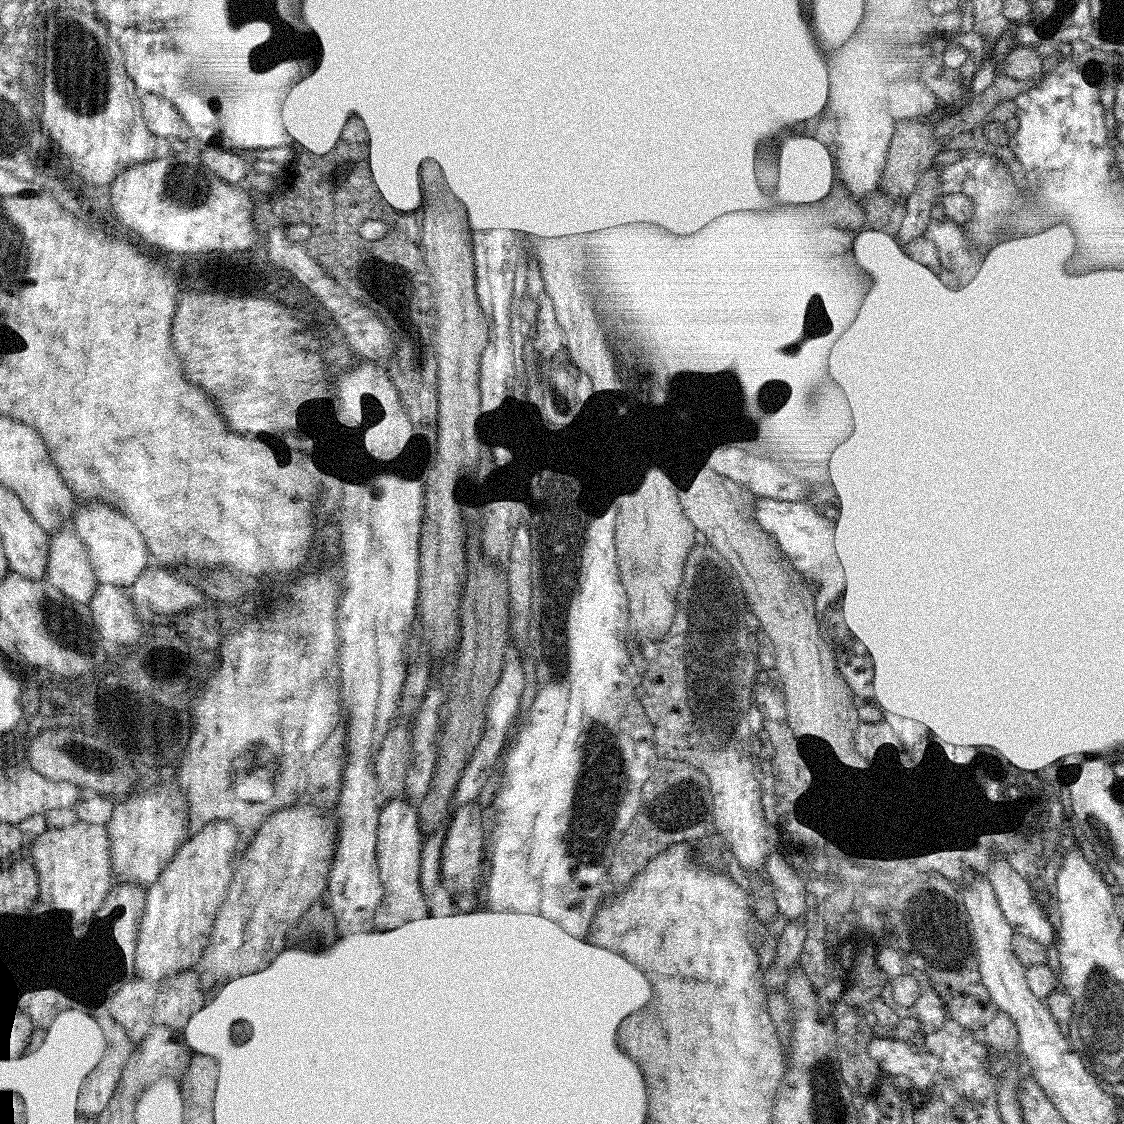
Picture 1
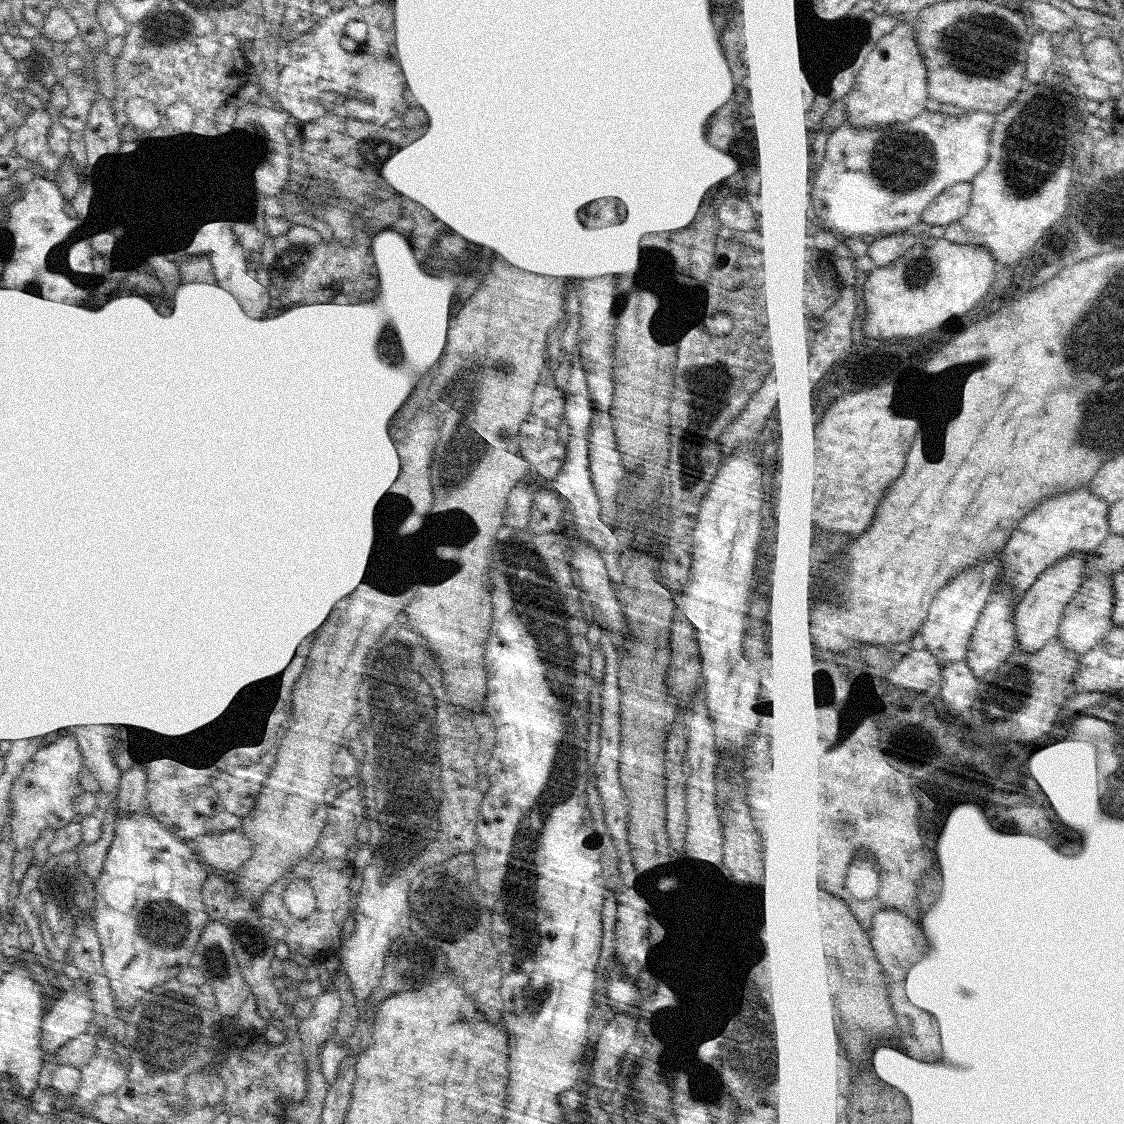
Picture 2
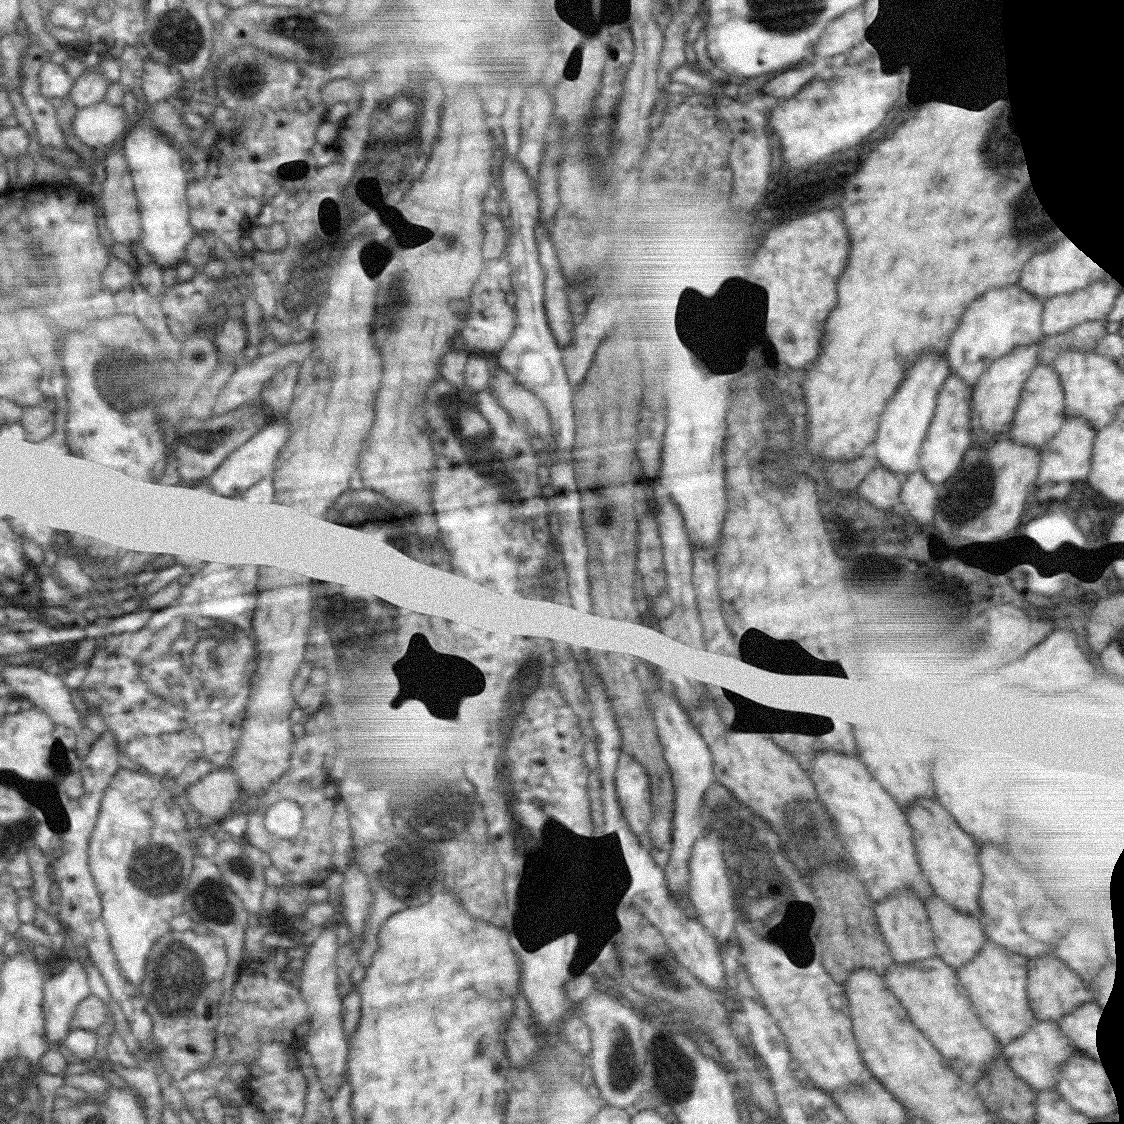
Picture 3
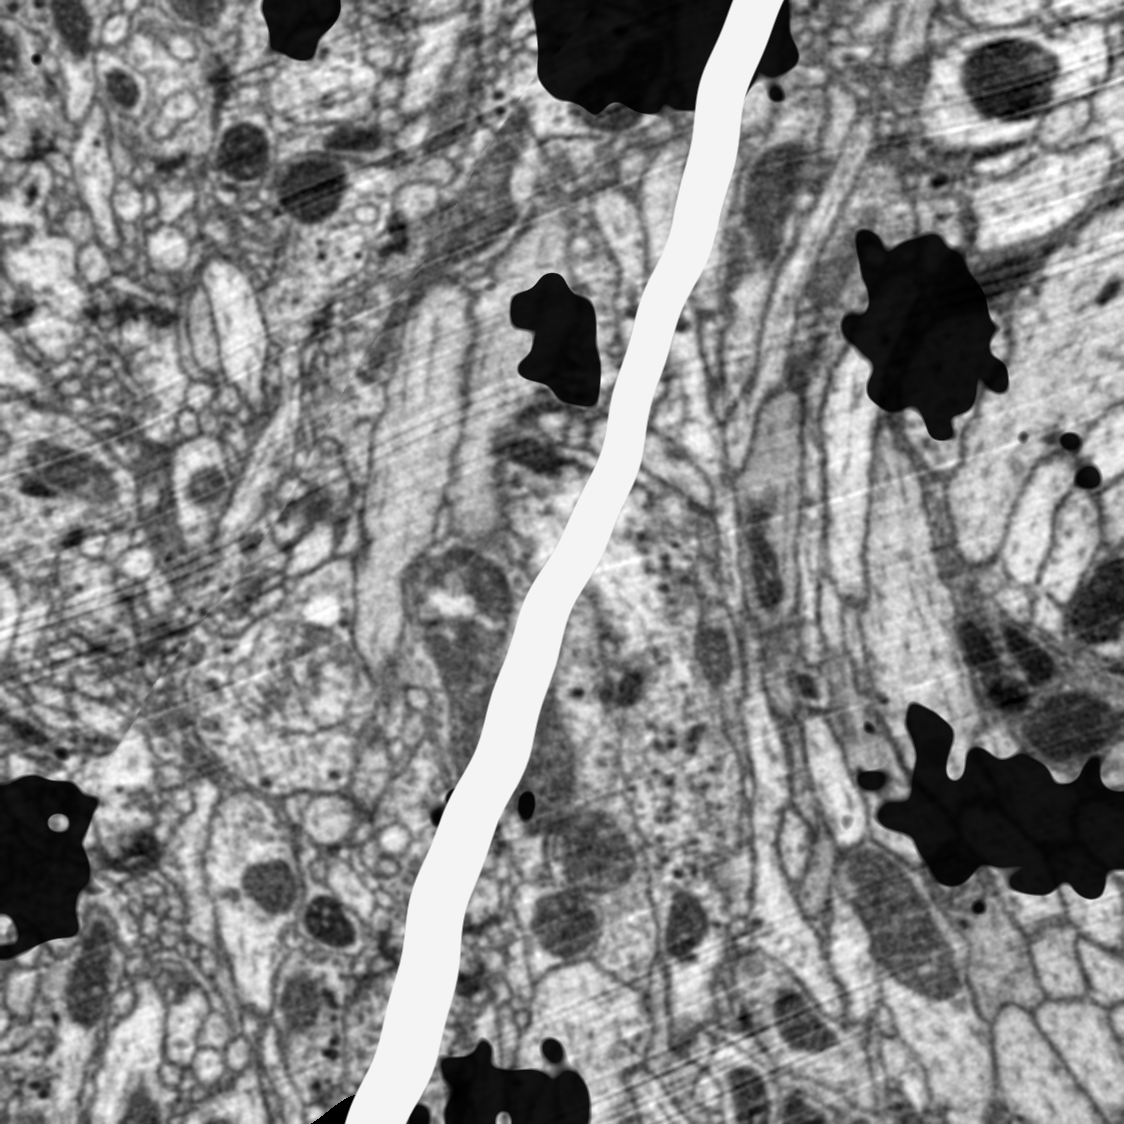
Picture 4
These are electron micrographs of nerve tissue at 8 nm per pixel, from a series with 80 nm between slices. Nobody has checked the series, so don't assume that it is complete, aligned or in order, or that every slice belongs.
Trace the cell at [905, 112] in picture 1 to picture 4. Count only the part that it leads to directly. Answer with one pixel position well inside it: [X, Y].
[167, 250]

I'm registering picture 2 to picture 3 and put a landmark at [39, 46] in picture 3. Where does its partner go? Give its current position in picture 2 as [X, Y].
[115, 139]

